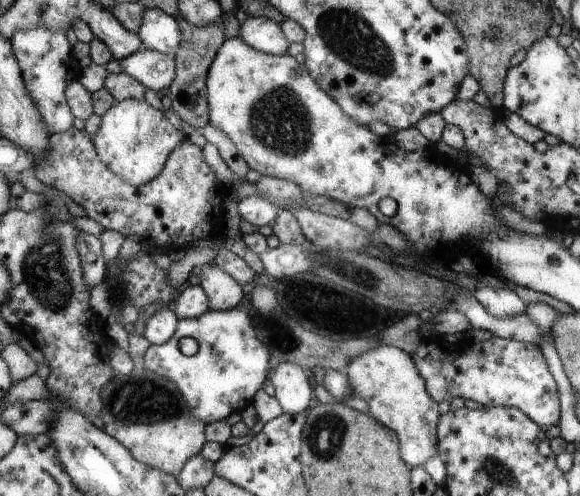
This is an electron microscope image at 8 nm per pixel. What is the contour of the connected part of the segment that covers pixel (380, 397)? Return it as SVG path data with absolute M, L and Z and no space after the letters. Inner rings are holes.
M382 344L355 357L347 365L347 376L353 395L364 399L370 406L369 414L396 432L403 460L410 468L421 466L430 456L437 454L439 403L428 393L423 375L410 354Z

